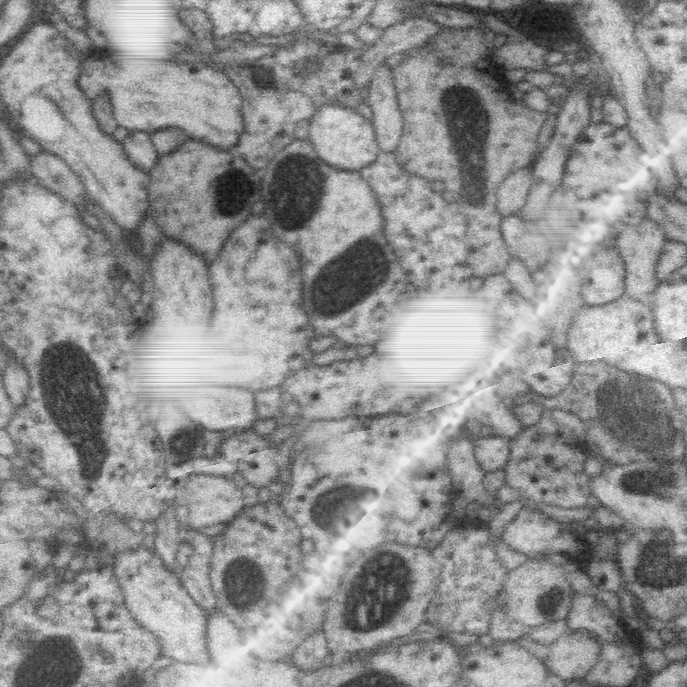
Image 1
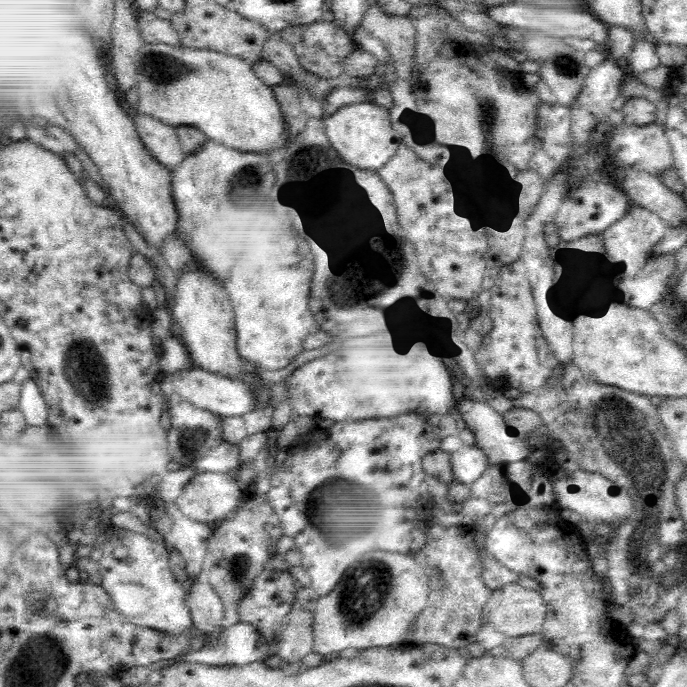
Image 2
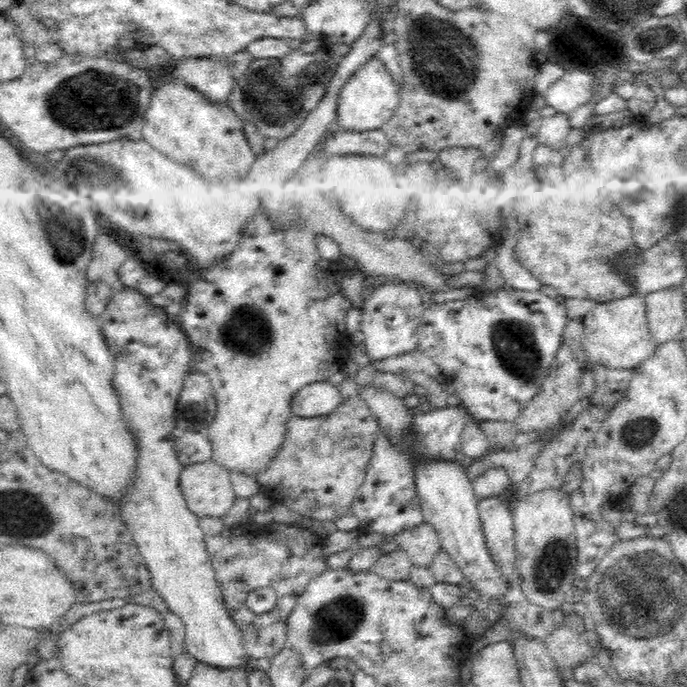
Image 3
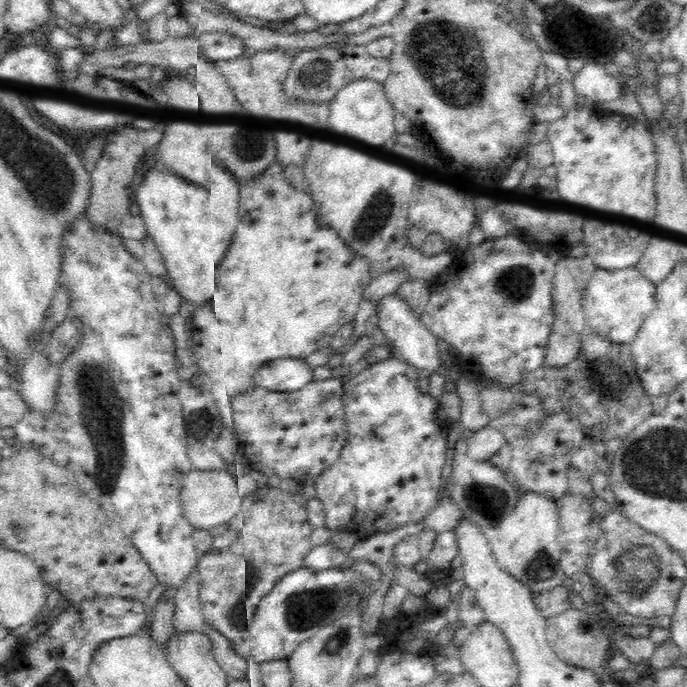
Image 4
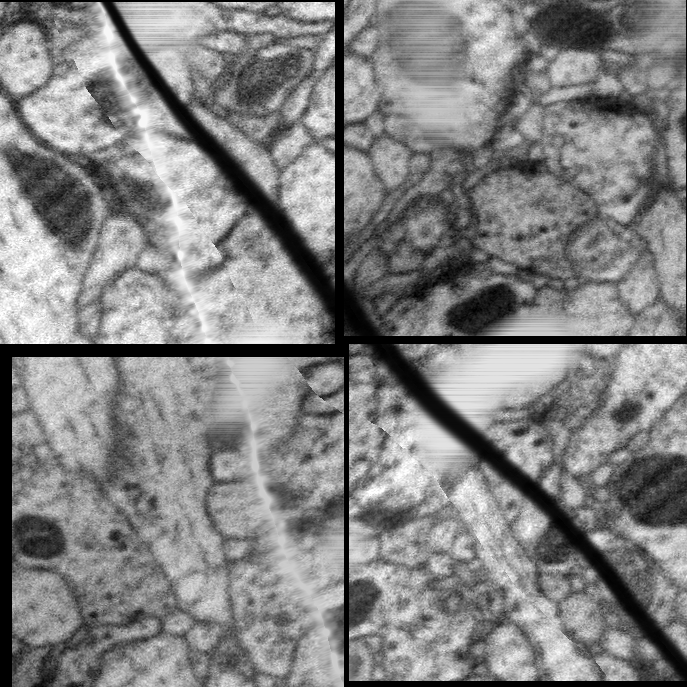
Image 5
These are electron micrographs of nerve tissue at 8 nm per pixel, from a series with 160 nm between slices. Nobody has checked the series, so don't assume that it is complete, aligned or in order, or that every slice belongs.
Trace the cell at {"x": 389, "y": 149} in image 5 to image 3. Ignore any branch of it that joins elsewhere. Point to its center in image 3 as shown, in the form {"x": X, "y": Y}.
{"x": 452, "y": 209}

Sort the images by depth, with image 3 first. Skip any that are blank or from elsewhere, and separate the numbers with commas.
3, 5, 4, 1, 2

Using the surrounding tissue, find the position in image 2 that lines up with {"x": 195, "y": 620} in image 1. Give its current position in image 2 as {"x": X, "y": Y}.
{"x": 190, "y": 617}

